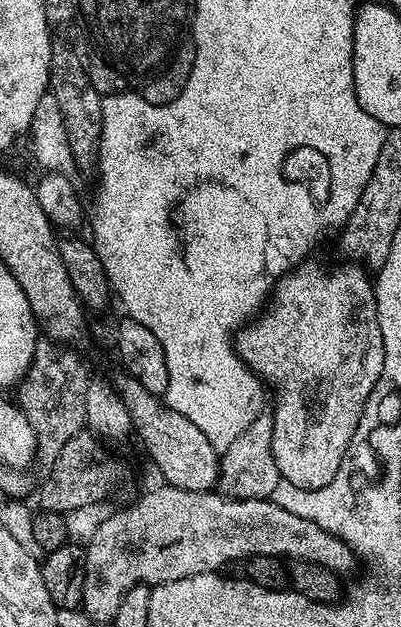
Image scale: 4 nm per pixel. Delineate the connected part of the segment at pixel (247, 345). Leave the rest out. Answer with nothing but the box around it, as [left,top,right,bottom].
[233,262,385,490]

